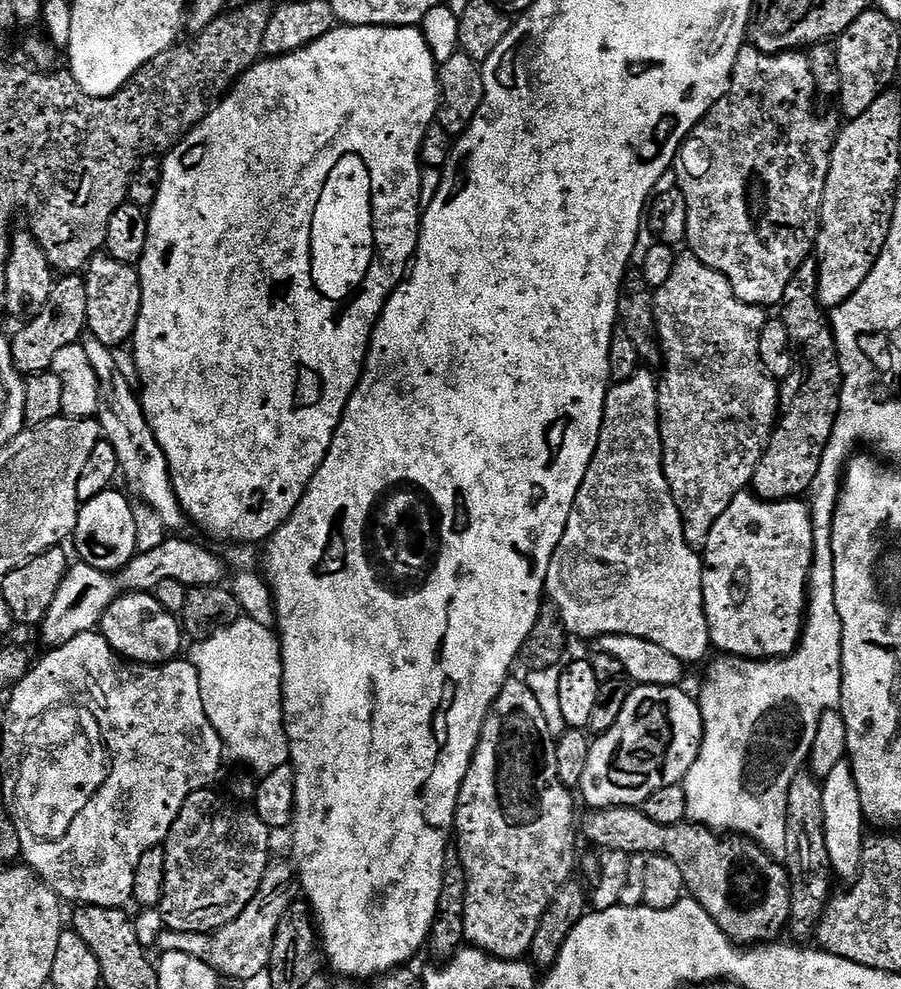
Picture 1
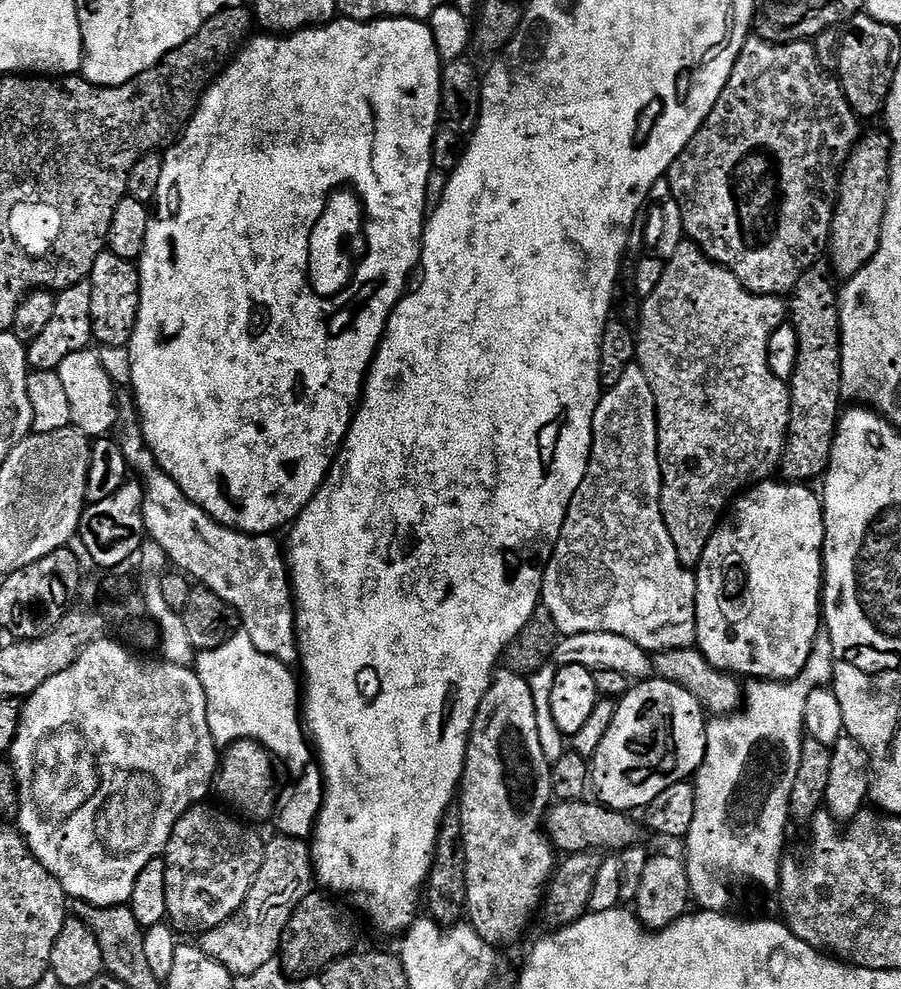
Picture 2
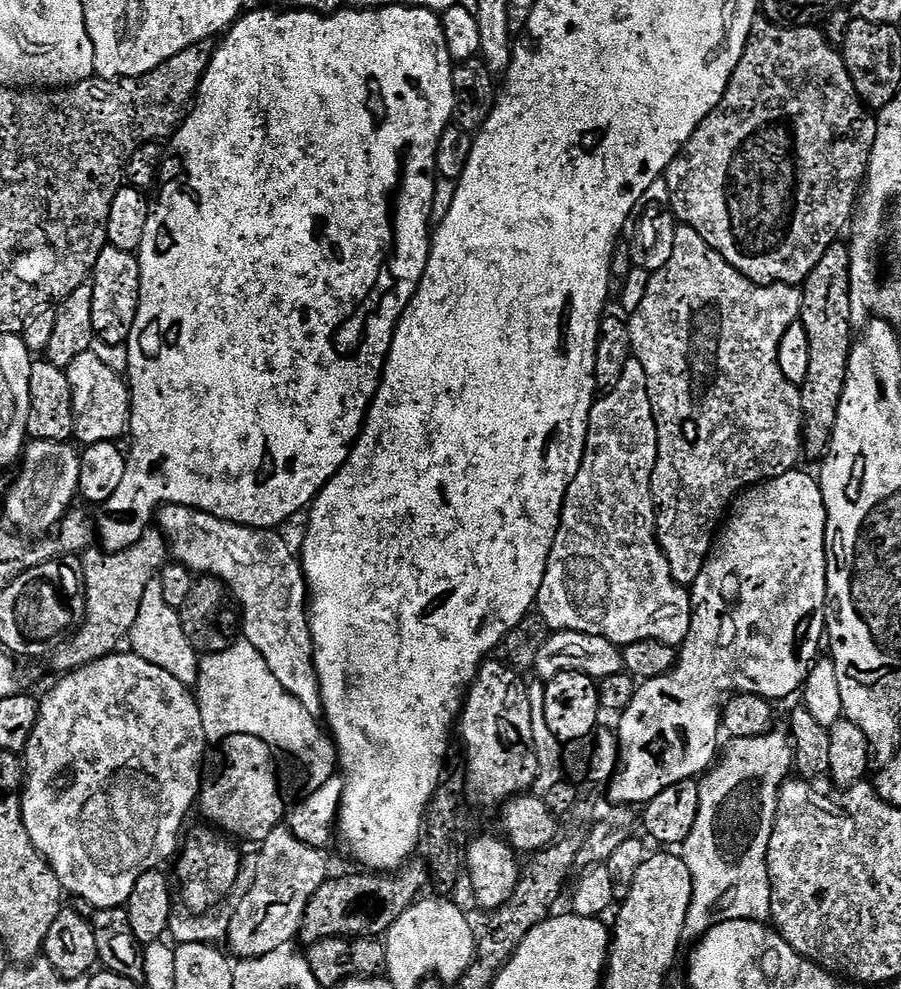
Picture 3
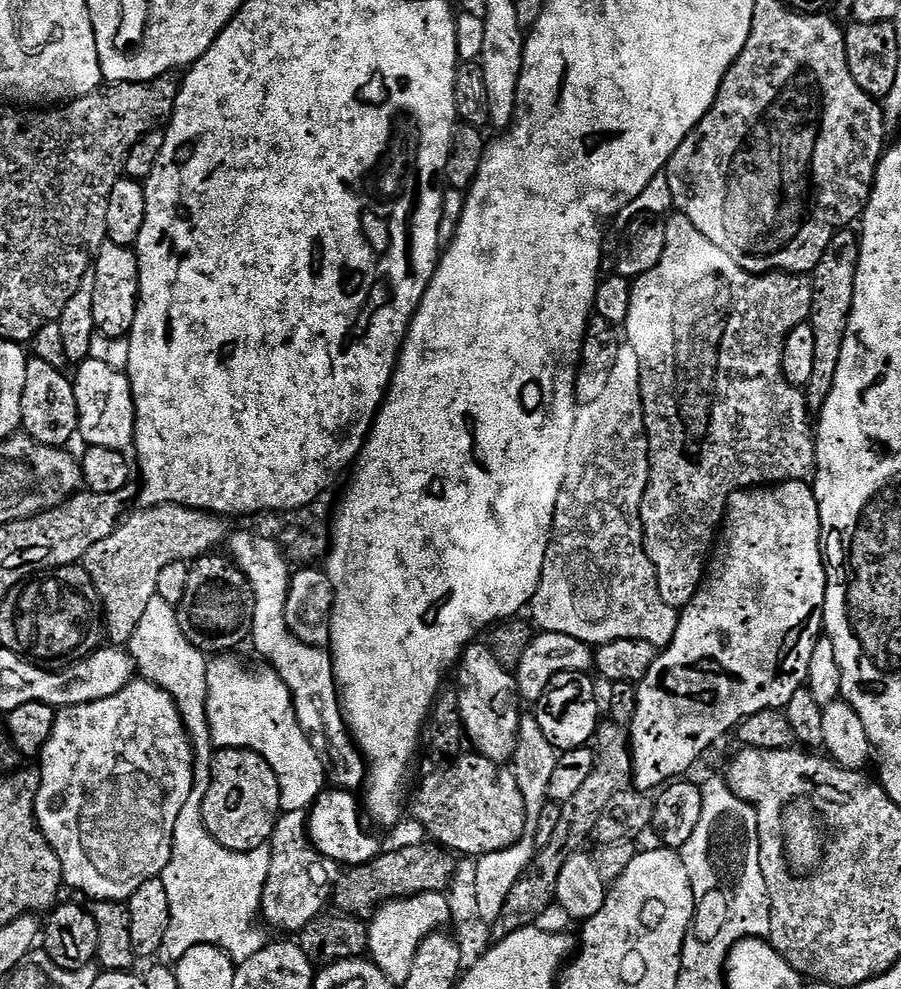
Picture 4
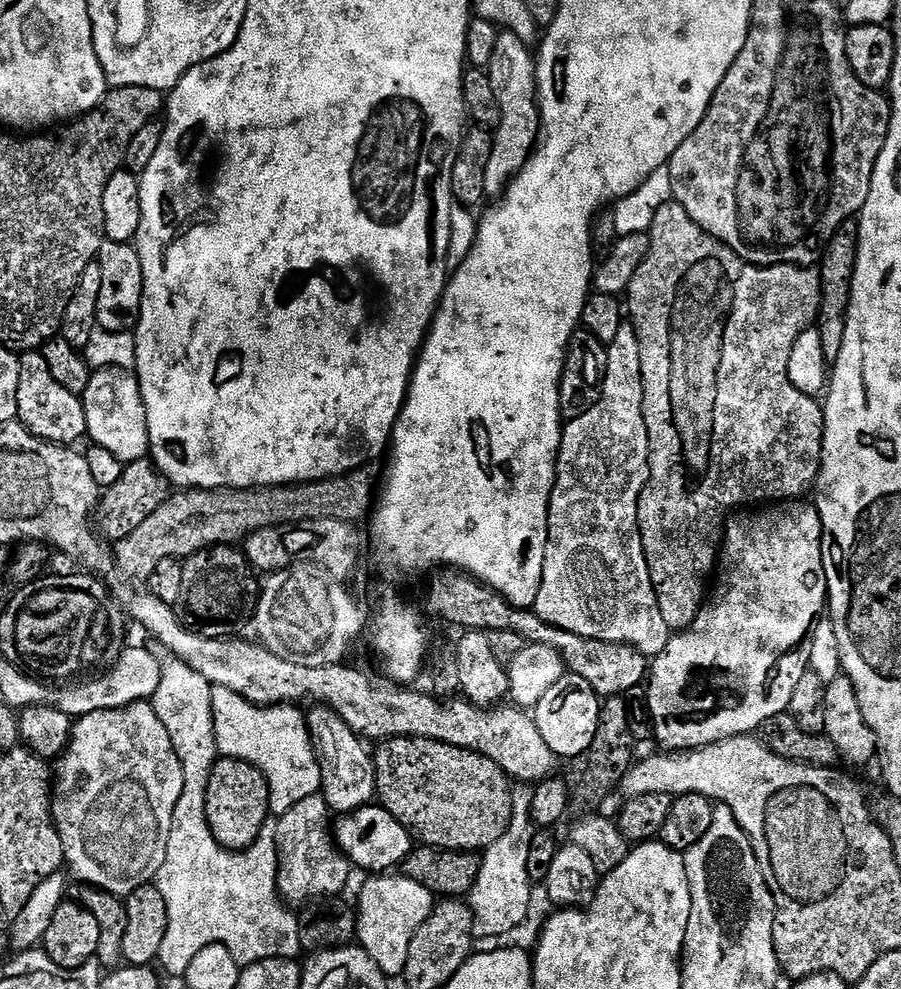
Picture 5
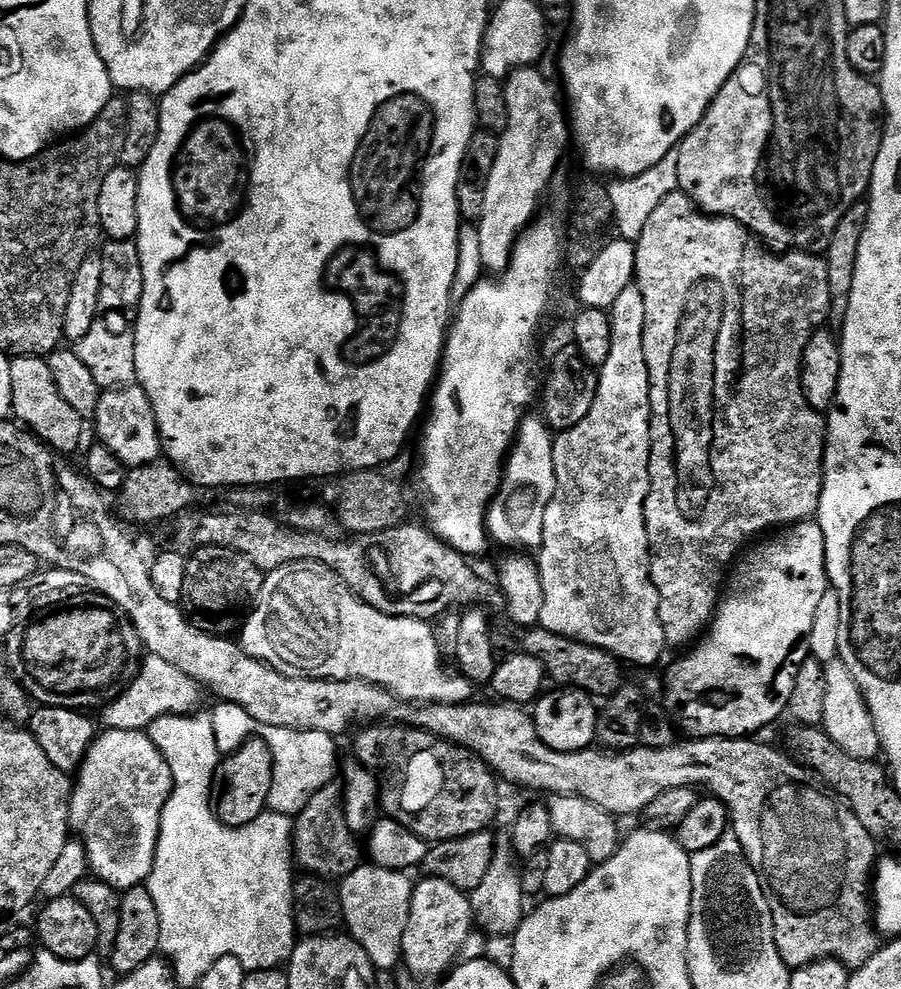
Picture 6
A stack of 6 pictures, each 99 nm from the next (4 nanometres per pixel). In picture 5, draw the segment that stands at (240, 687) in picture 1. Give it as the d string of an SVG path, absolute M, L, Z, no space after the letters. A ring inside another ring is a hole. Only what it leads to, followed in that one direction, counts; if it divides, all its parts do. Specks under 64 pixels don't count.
M213 687L212 709L214 710L214 734L216 735L217 753L219 753L221 757L244 760L247 763L253 764L261 771L261 774L265 776L265 780L269 786L269 810L273 817L279 818L282 814L286 814L286 810L291 810L293 806L298 806L298 802L302 802L302 798L310 798L321 791L318 758L316 757L315 748L311 742L311 735L308 733L308 722L305 713L303 711L300 713L298 710L299 707L290 704L269 704L267 706L263 704L252 704L246 698L234 694L234 690Z

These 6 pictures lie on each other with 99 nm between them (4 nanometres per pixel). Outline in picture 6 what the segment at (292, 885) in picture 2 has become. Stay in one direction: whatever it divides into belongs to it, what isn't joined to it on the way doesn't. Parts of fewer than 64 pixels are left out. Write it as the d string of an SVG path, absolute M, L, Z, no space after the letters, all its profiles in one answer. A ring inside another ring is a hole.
M330 782L315 792L310 802L306 802L306 806L294 818L291 855L299 867L300 864L304 867L305 873L336 882L361 867L362 848L356 845L357 837L348 829L343 804L341 785Z

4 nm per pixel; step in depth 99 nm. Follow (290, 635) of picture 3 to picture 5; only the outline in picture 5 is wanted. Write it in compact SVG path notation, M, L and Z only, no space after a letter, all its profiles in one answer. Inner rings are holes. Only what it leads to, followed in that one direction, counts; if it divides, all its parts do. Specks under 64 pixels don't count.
M321 704L312 708L306 714L308 733L318 758L320 794L327 802L329 811L341 816L367 807L376 796L376 763L371 751L366 750L363 739L350 730L332 708Z

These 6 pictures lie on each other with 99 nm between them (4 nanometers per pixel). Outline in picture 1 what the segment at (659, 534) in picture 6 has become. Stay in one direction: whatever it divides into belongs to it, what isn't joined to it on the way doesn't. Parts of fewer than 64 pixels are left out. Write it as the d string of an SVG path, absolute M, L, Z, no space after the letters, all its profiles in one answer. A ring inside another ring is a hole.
M691 254L677 255L673 273L670 274L670 278L667 278L665 285L655 289L654 299L656 301L656 333L660 339L662 369L664 368L664 380L662 376L658 384L660 437L662 438L662 450L664 451L664 473L666 474L666 482L672 491L674 502L678 506L681 518L684 520L684 537L686 538L686 542L690 547L702 550L706 546L708 535L714 526L714 522L718 522L718 518L722 518L722 514L726 510L728 503L739 492L745 491L751 485L754 470L759 466L760 460L768 448L768 443L778 423L780 390L777 381L773 380L762 366L762 358L758 354L758 342L762 338L762 330L767 323L768 316L765 309L757 307L756 304L745 304L742 311L748 316L744 316L739 320L732 313L735 308L738 308L738 301L732 295L732 287L728 284L727 278L714 270L710 270L710 266L706 266L697 256Z

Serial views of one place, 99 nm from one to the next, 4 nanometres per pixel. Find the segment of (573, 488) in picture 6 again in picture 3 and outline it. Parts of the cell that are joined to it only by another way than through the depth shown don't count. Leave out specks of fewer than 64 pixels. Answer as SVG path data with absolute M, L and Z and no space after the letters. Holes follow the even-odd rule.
M633 358L626 362L626 370L622 370L622 378L618 382L618 386L614 386L614 390L603 393L593 403L588 415L588 433L586 434L582 466L578 466L578 474L574 474L574 482L570 482L570 486L566 490L566 498L560 511L558 534L554 538L554 546L550 550L546 574L542 578L542 586L538 590L534 605L535 611L553 633L578 631L585 632L588 635L600 635L617 646L642 642L643 640L657 640L663 644L680 646L683 645L686 634L690 634L692 597L685 585L674 582L664 557L664 551L661 550L659 542L656 541L656 507L652 501L652 471L656 465L657 446L658 434L656 433L656 424L653 422L652 407L648 397L646 370L642 370L642 362Z

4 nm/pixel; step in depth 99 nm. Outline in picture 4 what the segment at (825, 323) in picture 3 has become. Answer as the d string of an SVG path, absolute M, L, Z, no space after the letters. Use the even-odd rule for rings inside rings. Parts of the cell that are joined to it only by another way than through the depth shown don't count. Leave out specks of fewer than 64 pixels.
M845 230L830 238L826 254L810 274L812 282L812 315L814 330L814 374L806 389L809 409L818 410L830 398L834 386L834 374L838 374L838 358L842 358L842 342L846 338L846 326L850 322L850 310L854 302L854 278L860 257L860 238L855 231Z

